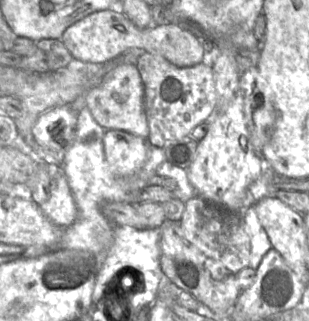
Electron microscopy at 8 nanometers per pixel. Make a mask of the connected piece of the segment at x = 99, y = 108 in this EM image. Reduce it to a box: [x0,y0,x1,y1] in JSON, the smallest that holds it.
[84,64,149,141]

